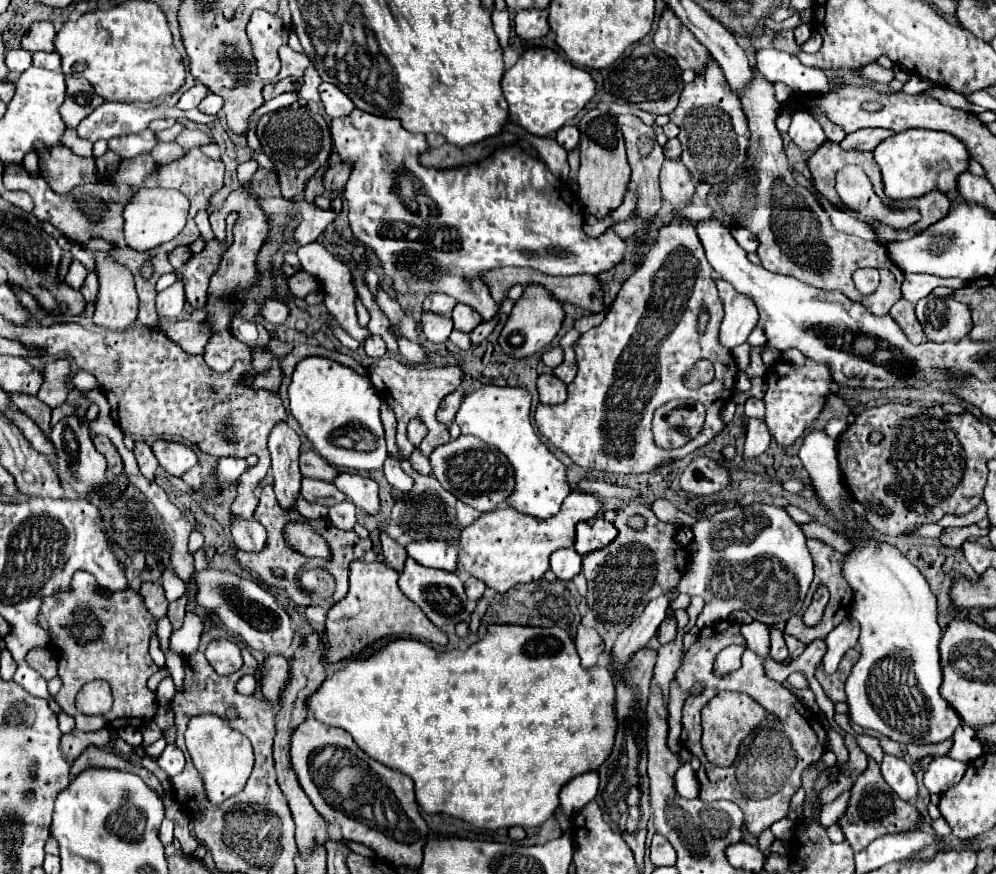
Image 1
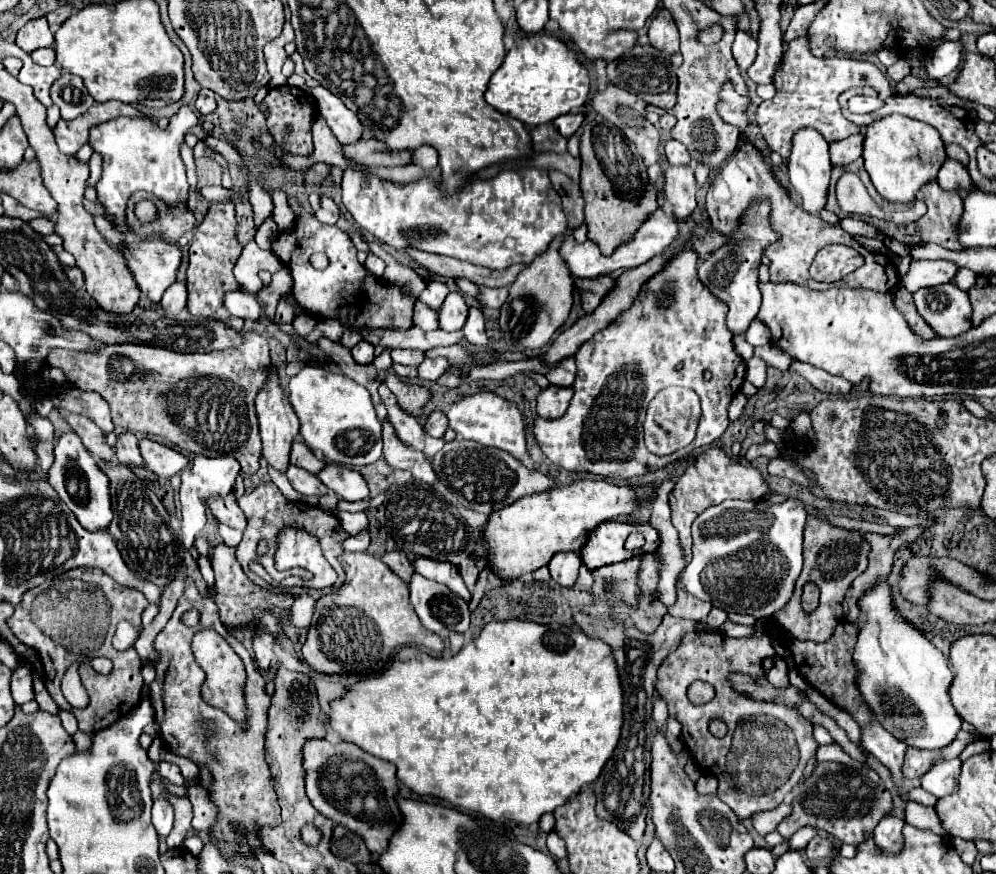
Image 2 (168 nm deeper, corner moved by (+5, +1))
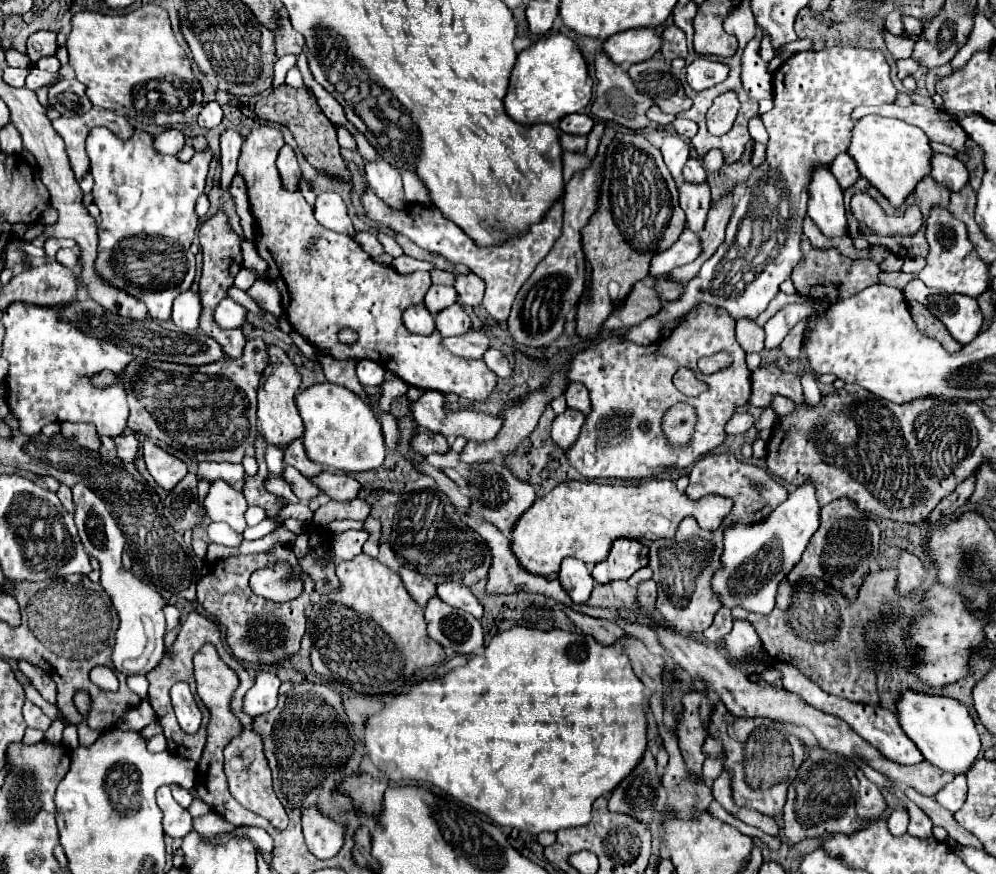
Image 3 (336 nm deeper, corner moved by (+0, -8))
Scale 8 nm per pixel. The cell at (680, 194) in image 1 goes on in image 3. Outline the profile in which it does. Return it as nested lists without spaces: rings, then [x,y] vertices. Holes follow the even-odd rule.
[[[681,183],[679,185],[679,201],[687,215],[687,227],[691,231],[701,231],[705,227],[707,211],[711,207],[711,191],[707,183]]]

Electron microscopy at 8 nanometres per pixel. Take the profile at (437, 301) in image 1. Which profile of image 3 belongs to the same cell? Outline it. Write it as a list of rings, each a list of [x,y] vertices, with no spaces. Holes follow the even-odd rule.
[[[433,285],[427,295],[425,295],[425,307],[437,315],[439,311],[443,311],[445,307],[453,305],[457,301],[457,291],[455,287],[445,287],[445,285]]]

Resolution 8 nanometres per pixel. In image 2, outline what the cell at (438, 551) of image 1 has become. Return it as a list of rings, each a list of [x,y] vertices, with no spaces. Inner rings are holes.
[[[416,558],[414,562],[414,570],[418,574],[422,574],[424,578],[430,578],[430,580],[436,580],[436,582],[442,582],[446,586],[450,586],[450,590],[454,590],[458,596],[462,596],[464,600],[470,600],[470,592],[468,588],[464,586],[456,566],[452,566],[450,562],[440,562],[440,560],[432,560],[432,558]]]

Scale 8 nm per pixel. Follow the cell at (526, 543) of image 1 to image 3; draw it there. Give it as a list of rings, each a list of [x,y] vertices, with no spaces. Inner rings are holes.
[[[653,479],[639,485],[565,481],[543,499],[537,499],[535,507],[531,507],[531,511],[519,519],[515,531],[511,531],[515,533],[511,549],[519,563],[531,573],[557,573],[565,557],[575,557],[583,563],[593,563],[595,567],[607,559],[613,541],[619,537],[637,541],[671,537],[685,515],[695,517],[701,529],[715,531],[731,513],[731,507],[731,499],[719,495],[707,495],[699,501],[691,501],[671,479]]]

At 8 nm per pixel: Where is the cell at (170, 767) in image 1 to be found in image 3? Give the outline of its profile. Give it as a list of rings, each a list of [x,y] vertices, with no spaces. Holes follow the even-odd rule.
[[[171,785],[171,791],[173,791],[175,801],[177,801],[183,809],[189,809],[189,805],[191,805],[191,801],[193,801],[191,793],[189,793],[189,791],[185,791],[185,789],[183,789],[183,787],[179,787],[179,785]]]

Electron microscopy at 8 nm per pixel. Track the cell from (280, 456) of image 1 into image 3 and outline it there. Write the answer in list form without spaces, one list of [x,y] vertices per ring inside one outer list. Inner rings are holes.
[[[269,345],[267,355],[269,355],[269,363],[261,375],[261,383],[257,391],[257,399],[259,399],[257,417],[261,421],[261,433],[265,435],[265,439],[273,445],[285,447],[287,443],[291,443],[291,439],[303,435],[303,421],[295,407],[295,393],[299,391],[301,375],[297,373],[293,361],[287,357],[287,353],[281,347]]]

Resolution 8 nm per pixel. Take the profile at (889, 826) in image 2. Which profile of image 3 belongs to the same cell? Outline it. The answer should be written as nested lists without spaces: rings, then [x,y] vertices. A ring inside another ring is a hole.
[[[895,809],[891,813],[891,817],[887,819],[887,823],[889,823],[893,835],[907,833],[907,825],[909,825],[909,813],[907,813],[907,809]]]

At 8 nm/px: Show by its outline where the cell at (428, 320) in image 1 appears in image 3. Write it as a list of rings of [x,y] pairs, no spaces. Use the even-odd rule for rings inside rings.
[[[423,303],[413,305],[413,307],[407,307],[407,311],[403,311],[401,321],[407,327],[407,331],[413,331],[413,333],[429,335],[431,331],[435,331],[433,315],[427,311],[427,307]]]

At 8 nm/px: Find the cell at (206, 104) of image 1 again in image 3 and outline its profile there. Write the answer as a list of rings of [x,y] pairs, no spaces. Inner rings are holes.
[[[211,101],[211,103],[207,103],[207,105],[201,109],[201,113],[199,113],[199,117],[197,117],[197,123],[199,123],[203,129],[211,129],[211,127],[217,127],[217,125],[221,123],[221,119],[223,119],[221,107],[219,107],[215,101]]]

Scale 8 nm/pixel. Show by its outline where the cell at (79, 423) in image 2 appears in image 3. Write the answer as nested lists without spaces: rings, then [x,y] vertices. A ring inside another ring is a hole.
[[[63,421],[61,423],[61,435],[65,439],[71,439],[75,443],[79,443],[81,447],[87,447],[91,451],[101,447],[101,439],[97,435],[97,429],[93,423],[69,423]]]

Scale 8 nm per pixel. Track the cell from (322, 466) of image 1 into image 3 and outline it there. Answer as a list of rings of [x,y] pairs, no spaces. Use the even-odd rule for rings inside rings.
[[[295,439],[287,447],[283,447],[283,455],[285,455],[285,463],[295,467],[305,477],[313,477],[313,475],[321,473],[321,467],[307,457],[301,439]]]

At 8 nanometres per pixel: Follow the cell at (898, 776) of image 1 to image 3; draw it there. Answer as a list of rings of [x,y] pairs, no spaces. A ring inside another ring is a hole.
[[[775,661],[773,663],[775,669],[779,669],[783,673],[783,689],[785,691],[791,691],[795,695],[799,695],[807,705],[823,711],[823,713],[829,713],[829,715],[835,715],[839,719],[843,719],[845,723],[849,723],[853,727],[853,731],[857,731],[863,739],[867,739],[871,745],[875,745],[887,759],[895,761],[895,763],[903,763],[903,765],[917,765],[923,761],[923,755],[921,751],[917,749],[917,745],[905,735],[905,731],[901,729],[899,725],[899,719],[883,709],[883,707],[873,707],[873,705],[861,705],[861,703],[851,703],[847,699],[841,699],[841,697],[835,697],[835,695],[827,695],[823,693],[823,689],[819,689],[813,681],[809,681],[797,667],[793,667],[791,663],[783,663],[783,661]]]

